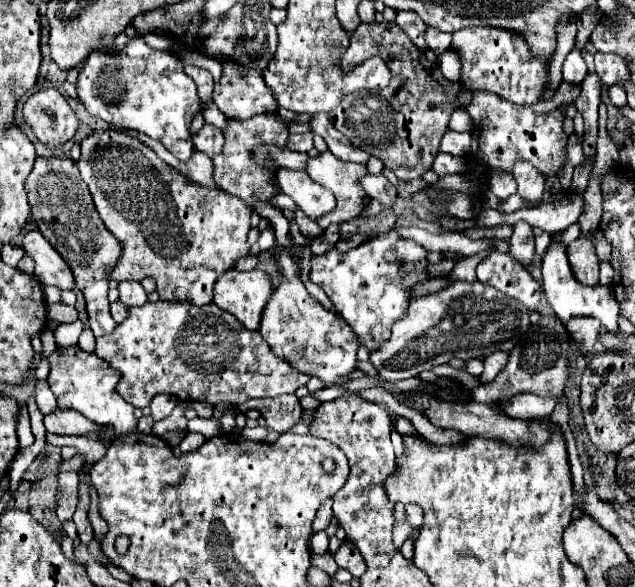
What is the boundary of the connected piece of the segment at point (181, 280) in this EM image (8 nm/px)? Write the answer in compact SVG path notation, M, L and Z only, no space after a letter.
M113 129L93 131L81 143L81 159L77 165L105 227L123 243L123 255L111 271L113 279L143 281L145 277L153 277L163 301L191 299L197 305L209 305L213 301L215 279L219 279L225 271L235 269L237 259L249 255L249 205L245 205L239 197L227 195L225 191L207 189L187 181L179 171L161 161L155 151L141 141Z

